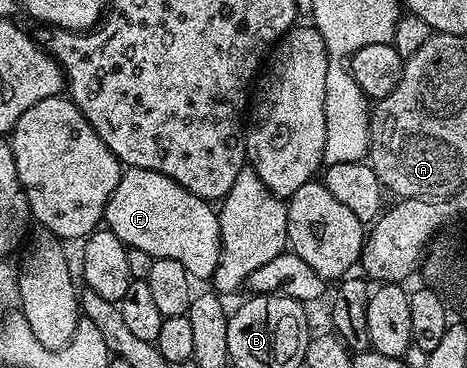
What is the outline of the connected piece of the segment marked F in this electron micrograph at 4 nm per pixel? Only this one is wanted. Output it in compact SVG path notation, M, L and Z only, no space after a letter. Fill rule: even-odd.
M125 167L120 173L118 186L114 186L114 194L110 194L104 207L103 223L107 231L113 232L129 248L146 250L146 254L158 260L170 258L174 262L182 262L188 275L197 281L207 281L220 265L220 218L217 209L209 201L198 198L190 194L190 190L178 186L178 182L174 182L166 174Z

